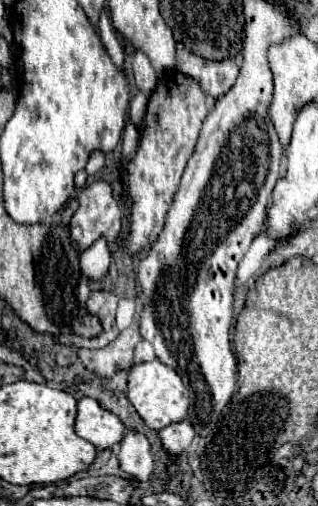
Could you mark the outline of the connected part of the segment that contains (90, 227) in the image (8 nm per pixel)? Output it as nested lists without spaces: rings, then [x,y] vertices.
[[[96,181],[96,183],[84,187],[84,191],[80,195],[80,207],[72,215],[72,221],[70,221],[70,239],[80,245],[80,251],[88,249],[102,235],[106,237],[110,251],[116,251],[116,237],[118,237],[120,229],[122,229],[122,211],[114,197],[112,185],[108,185],[104,181]]]

